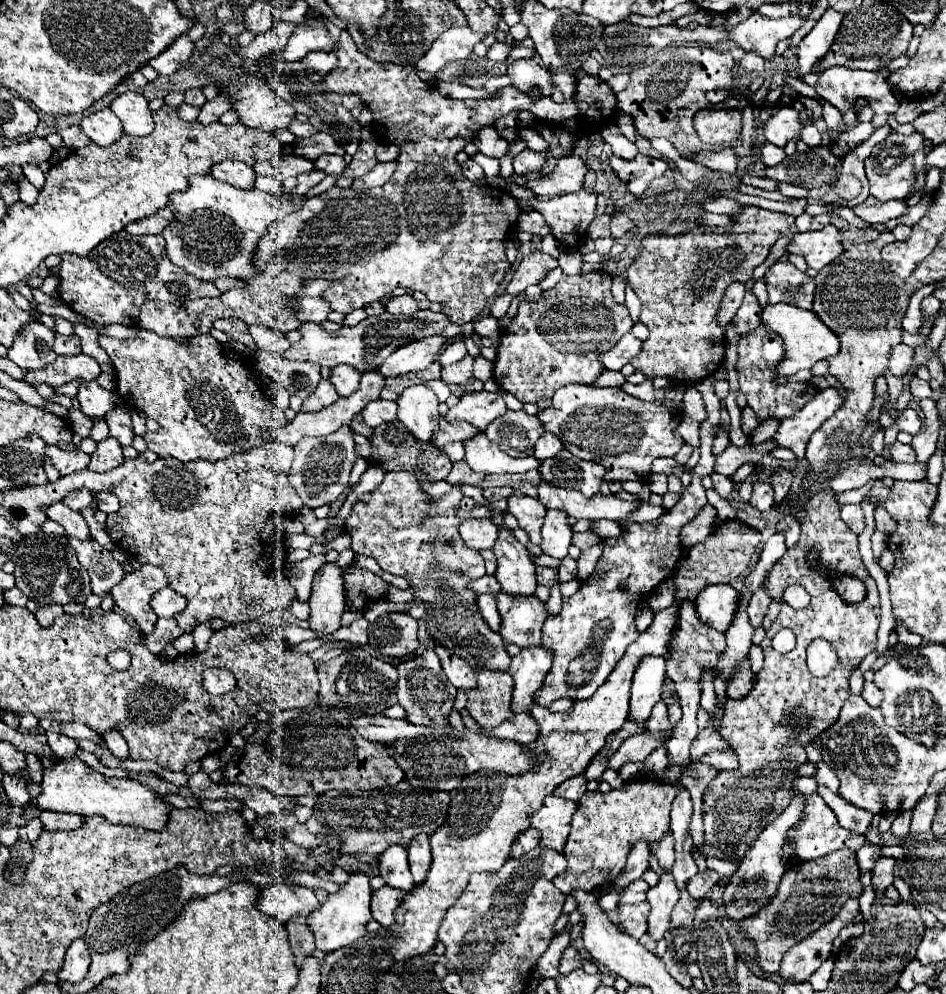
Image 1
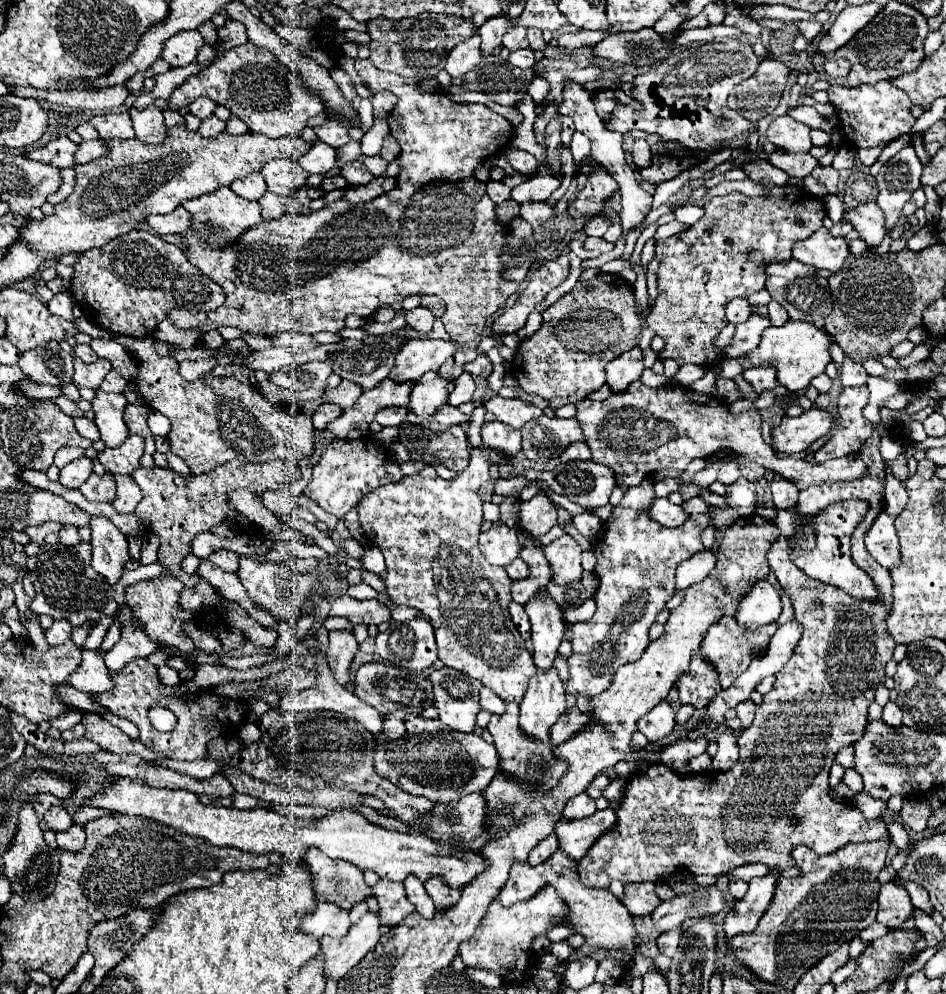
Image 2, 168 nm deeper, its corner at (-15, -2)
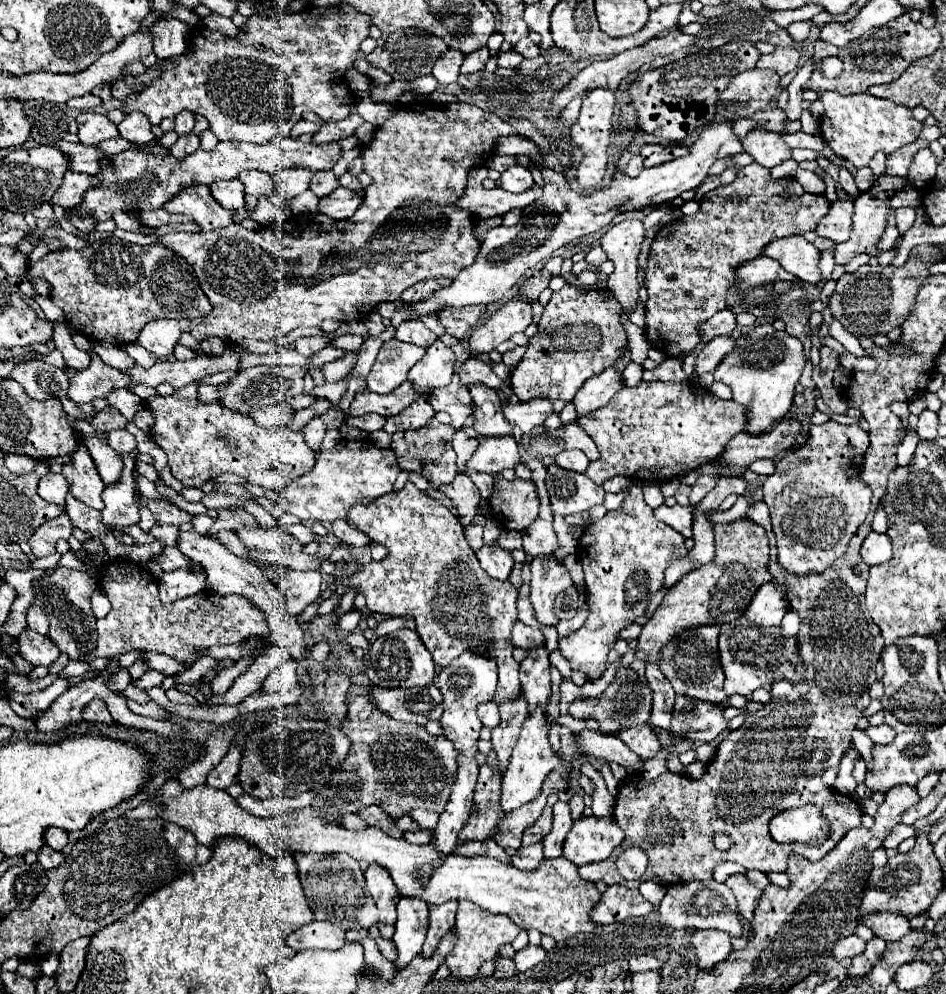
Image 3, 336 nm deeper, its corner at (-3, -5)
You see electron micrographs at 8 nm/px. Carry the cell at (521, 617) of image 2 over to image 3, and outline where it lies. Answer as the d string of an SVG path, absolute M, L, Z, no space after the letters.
M516 621L514 627L512 627L512 643L514 643L516 647L528 649L528 647L534 647L534 645L544 643L544 635L540 633L540 629L528 627L528 625L524 625L522 621Z

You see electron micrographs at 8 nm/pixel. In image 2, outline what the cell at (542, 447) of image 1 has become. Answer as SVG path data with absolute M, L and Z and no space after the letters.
M584 442L570 444L570 446L562 452L562 456L560 456L562 462L572 462L572 460L590 460L590 458L592 458L592 452L588 450L588 446L586 446Z

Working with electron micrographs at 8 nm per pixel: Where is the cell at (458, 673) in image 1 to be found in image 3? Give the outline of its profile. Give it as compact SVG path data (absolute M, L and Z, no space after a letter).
M492 701L478 705L478 717L480 717L482 725L486 725L486 727L490 727L490 729L496 727L496 723L500 723L498 707L496 707L496 703L492 703Z

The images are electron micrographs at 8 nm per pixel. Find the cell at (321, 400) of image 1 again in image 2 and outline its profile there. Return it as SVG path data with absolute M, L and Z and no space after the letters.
M322 404L322 406L314 412L314 416L312 416L314 428L324 430L324 428L326 428L332 420L336 420L340 414L342 414L342 410L340 410L336 404Z

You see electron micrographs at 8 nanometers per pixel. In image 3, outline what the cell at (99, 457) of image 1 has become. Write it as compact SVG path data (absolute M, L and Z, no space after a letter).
M116 429L116 431L110 431L108 433L108 443L110 447L122 455L122 453L130 453L136 449L136 439L134 435L130 435L126 429Z

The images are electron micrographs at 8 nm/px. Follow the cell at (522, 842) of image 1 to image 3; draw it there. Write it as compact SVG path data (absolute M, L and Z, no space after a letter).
M542 843L536 845L528 845L528 847L520 847L514 855L512 855L512 865L518 869L526 869L532 871L540 865L540 861L544 859L542 855Z

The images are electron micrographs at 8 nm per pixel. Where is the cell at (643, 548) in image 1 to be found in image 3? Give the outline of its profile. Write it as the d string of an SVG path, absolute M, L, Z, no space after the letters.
M634 483L622 507L608 511L600 521L594 521L578 539L576 555L586 575L590 615L576 633L558 639L558 649L568 659L570 667L584 673L588 681L602 677L608 653L618 641L618 633L644 615L652 593L664 585L664 569L674 559L688 553L684 535L672 527L664 527L664 523L656 523L640 487L642 485Z

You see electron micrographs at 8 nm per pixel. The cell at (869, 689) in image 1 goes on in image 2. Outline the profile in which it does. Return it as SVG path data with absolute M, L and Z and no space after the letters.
M888 702L888 704L884 706L882 720L884 720L884 724L888 724L888 726L892 726L892 728L900 728L900 726L902 726L902 712L900 712L900 708L898 708L894 702Z

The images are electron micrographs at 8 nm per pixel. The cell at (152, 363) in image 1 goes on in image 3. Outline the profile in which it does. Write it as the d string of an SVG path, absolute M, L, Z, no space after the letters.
M190 383L180 387L170 397L156 395L146 401L146 405L154 415L154 427L150 429L150 435L164 449L172 475L184 487L200 487L220 473L238 473L248 483L282 491L288 483L292 483L292 479L308 473L314 467L316 453L304 443L302 431L292 431L288 427L270 427L270 429L258 427L252 417L240 415L236 409L228 409L218 401L202 403L198 399L198 387L200 383Z

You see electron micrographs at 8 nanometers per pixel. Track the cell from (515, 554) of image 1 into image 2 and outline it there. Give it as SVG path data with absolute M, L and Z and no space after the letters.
M536 594L526 606L532 622L532 642L534 642L534 664L540 670L548 670L558 656L558 646L564 638L562 610L550 598L550 594Z

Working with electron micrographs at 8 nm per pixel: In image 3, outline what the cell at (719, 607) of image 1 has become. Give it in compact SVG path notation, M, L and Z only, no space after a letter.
M764 583L760 585L750 605L746 607L744 617L758 627L772 627L772 625L780 625L786 609L788 603L786 599L780 597L776 587L772 583Z

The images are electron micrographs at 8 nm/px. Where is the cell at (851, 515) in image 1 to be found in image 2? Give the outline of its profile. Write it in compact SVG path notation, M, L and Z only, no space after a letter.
M880 512L876 522L870 526L866 534L866 548L876 562L884 568L894 568L900 562L900 548L898 548L898 534L894 528L894 518L886 512Z

